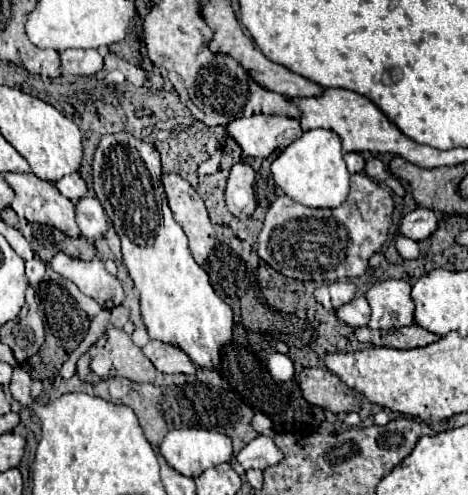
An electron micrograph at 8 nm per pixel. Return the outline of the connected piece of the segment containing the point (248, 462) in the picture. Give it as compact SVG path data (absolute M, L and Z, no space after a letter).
M257 436L235 456L235 472L239 472L239 476L243 476L245 470L249 470L249 468L265 470L269 466L279 464L281 460L283 460L283 452L273 442L273 438Z

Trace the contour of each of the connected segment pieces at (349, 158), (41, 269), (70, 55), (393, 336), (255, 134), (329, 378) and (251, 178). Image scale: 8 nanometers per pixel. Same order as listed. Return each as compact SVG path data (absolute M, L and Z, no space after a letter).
M349 152L349 154L345 154L345 162L347 162L347 170L349 170L351 174L363 172L363 168L365 168L365 158L363 158L359 152Z
M37 258L27 260L27 262L25 262L25 273L26 276L29 276L31 286L37 286L39 282L46 279L45 262L41 262L41 260L37 260Z
M63 50L59 56L63 70L73 76L93 76L103 68L103 56L97 50Z
M411 324L407 328L399 328L399 330L371 330L367 326L361 326L361 328L353 328L353 334L363 344L405 348L405 350L427 346L427 344L437 342L441 338L439 334L433 334L417 324Z
M263 114L237 118L229 122L225 130L241 146L243 154L251 158L267 158L271 152L287 148L303 134L299 120Z
M303 368L299 372L299 386L303 398L309 404L315 404L333 414L359 412L361 408L361 396L327 368Z
M247 162L233 164L225 190L225 202L233 216L249 218L255 212L257 202L255 202L253 182L255 182L255 172Z

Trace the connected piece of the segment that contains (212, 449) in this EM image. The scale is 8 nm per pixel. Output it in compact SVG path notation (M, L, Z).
M201 428L171 430L159 444L165 462L183 476L197 478L203 470L229 462L231 440L219 432Z

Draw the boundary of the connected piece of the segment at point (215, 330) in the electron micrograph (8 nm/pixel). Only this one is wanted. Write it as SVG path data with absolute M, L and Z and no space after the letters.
M107 134L101 138L101 144L93 160L93 190L105 208L115 232L121 238L123 262L127 272L139 290L139 308L141 320L147 326L151 340L173 344L181 348L197 368L215 370L219 364L219 354L225 344L231 342L233 334L233 310L215 294L209 284L207 272L193 260L187 248L187 236L183 228L173 220L167 196L161 184L161 160L151 144L135 140L131 134Z

